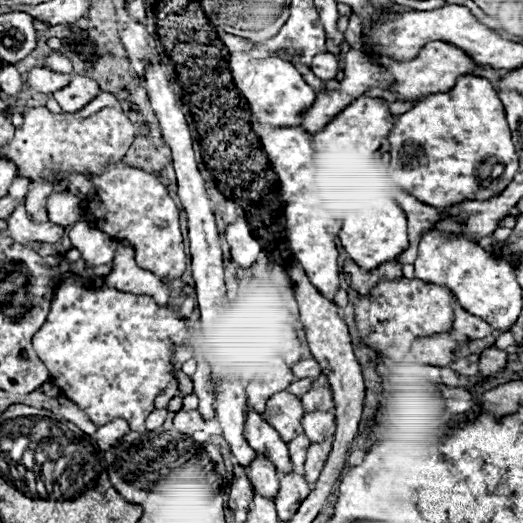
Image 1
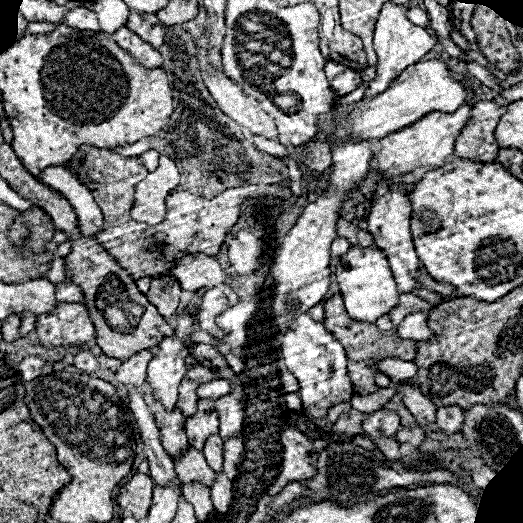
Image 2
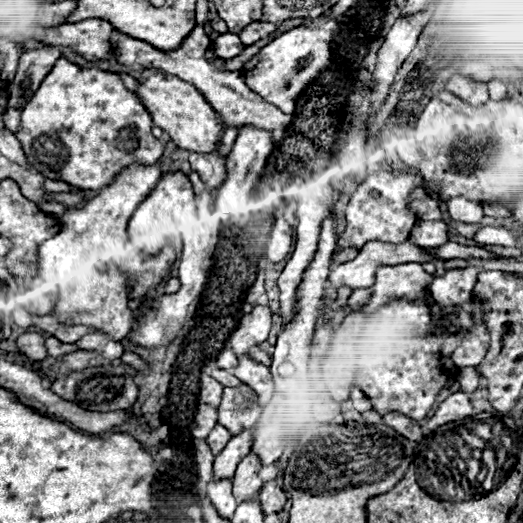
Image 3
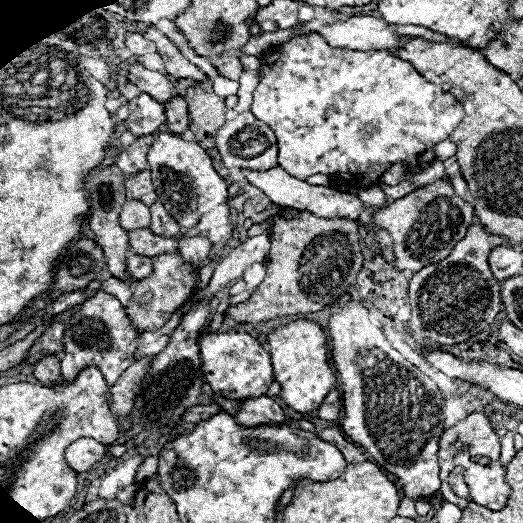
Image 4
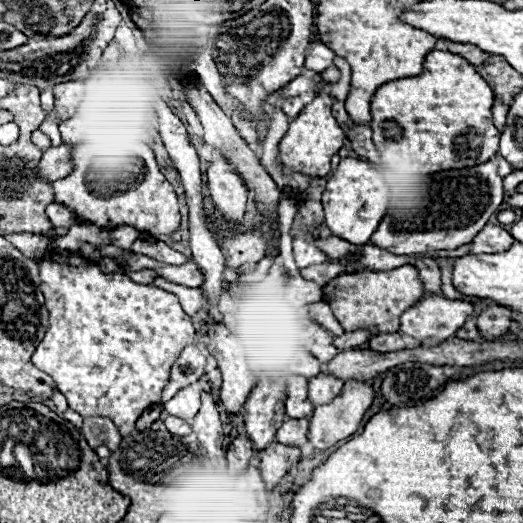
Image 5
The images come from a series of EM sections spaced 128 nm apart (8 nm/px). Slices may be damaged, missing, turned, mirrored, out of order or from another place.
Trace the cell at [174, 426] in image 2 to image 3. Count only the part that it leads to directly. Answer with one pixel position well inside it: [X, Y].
[289, 370]

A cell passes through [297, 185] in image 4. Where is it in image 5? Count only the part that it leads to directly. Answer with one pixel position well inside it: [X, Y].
[238, 380]

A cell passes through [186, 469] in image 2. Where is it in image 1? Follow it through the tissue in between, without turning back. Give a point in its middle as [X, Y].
[231, 406]

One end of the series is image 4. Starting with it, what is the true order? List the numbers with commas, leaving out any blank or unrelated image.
4, 5, 1, 3, 2

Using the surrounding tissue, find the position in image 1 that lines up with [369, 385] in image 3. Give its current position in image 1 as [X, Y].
[150, 392]

